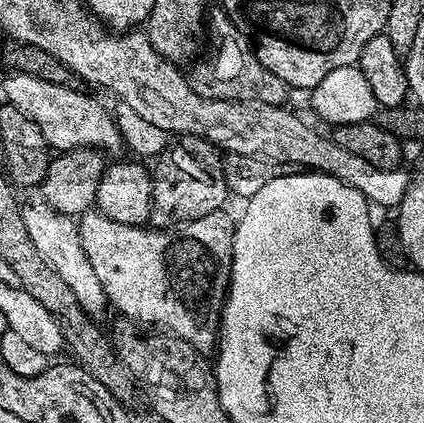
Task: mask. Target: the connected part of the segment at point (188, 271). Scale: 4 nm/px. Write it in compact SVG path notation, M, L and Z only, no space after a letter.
M95 209L85 211L78 219L81 245L90 259L91 268L95 270L95 276L102 283L107 302L112 307L116 306L125 319L176 335L198 352L211 352L218 343L222 304L228 294L228 280L232 277L234 219L226 212L221 209L206 213L206 217L198 217L198 221L184 223L175 229L149 229L144 225L135 227L110 221L110 217Z

